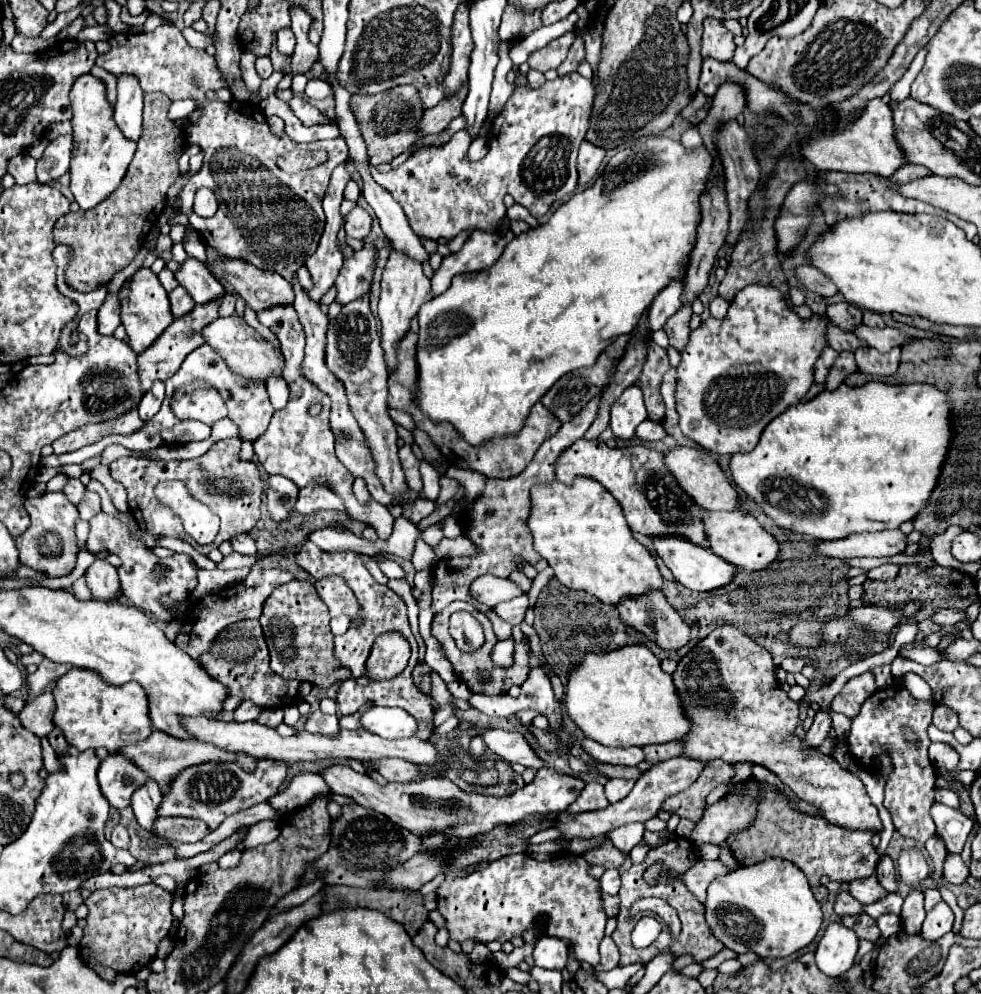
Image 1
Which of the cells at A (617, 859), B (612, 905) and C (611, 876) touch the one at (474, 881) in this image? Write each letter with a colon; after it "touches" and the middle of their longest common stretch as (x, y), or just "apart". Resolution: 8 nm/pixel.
A: touches (586, 860)
B: touches (603, 907)
C: touches (600, 885)

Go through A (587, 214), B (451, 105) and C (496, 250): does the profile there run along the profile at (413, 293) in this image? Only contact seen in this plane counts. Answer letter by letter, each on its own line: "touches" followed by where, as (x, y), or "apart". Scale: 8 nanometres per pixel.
A: touches (422, 304)
B: apart
C: touches (431, 287)

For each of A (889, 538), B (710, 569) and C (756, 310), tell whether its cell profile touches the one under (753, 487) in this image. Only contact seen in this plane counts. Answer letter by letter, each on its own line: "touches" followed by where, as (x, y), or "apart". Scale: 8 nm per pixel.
A: touches (859, 533)
B: apart
C: touches (764, 429)

